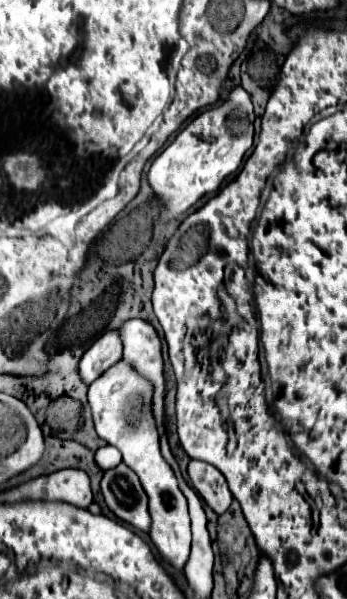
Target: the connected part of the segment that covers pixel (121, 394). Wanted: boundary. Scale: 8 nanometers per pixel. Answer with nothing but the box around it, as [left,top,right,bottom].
[89,360,191,572]

